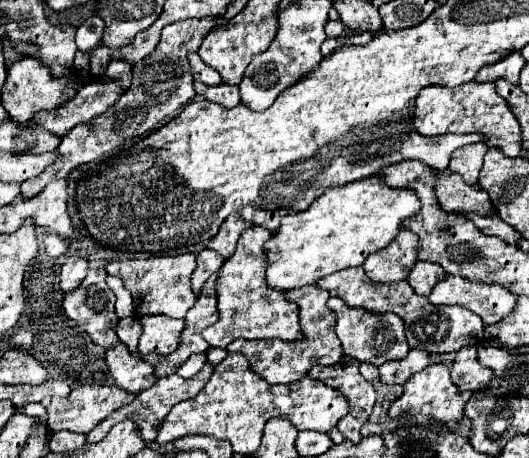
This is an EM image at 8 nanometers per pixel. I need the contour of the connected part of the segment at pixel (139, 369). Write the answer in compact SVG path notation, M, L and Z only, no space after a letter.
M122 342L106 350L106 364L110 368L112 378L116 380L116 386L126 392L138 394L150 388L156 380L154 366L130 354L130 350L122 346Z

